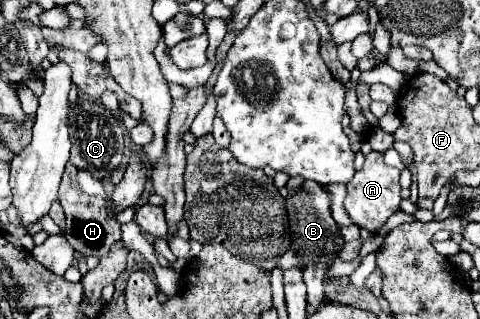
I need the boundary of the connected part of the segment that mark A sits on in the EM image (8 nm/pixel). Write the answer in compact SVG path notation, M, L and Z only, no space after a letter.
M372 151L366 155L364 167L354 173L354 177L346 183L346 197L344 199L344 209L348 217L360 227L370 233L376 233L390 215L394 215L400 209L402 197L400 197L400 169L388 167L384 163L384 155L378 151Z

